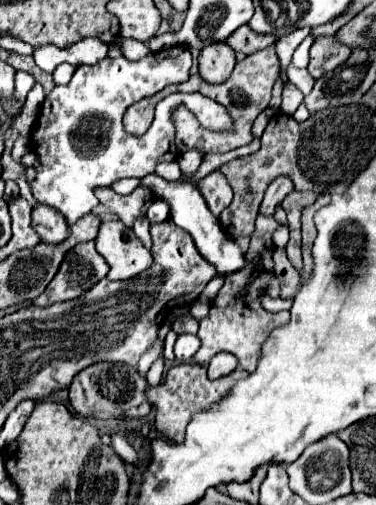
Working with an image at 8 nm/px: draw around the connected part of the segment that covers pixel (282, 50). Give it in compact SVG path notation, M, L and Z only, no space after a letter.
M304 27L300 29L296 29L293 33L280 37L275 43L276 52L280 57L280 63L282 68L281 78L283 80L283 84L285 85L288 82L287 78L287 67L291 63L292 55L298 45L310 34L311 28Z

